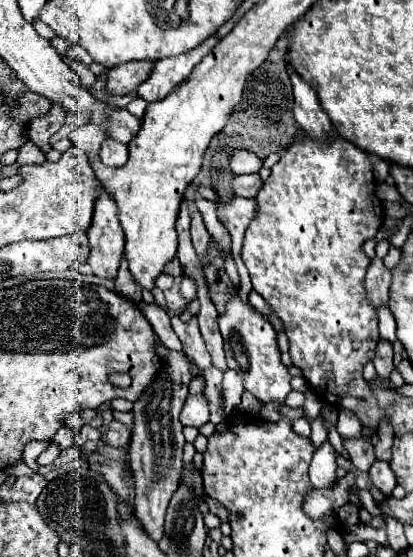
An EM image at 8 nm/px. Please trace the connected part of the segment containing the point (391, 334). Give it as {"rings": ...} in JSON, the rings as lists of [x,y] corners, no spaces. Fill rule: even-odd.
{"rings":[[[386,305],[378,307],[378,317],[380,317],[380,337],[394,341],[396,339],[396,321],[394,315],[390,313],[390,309]]]}

